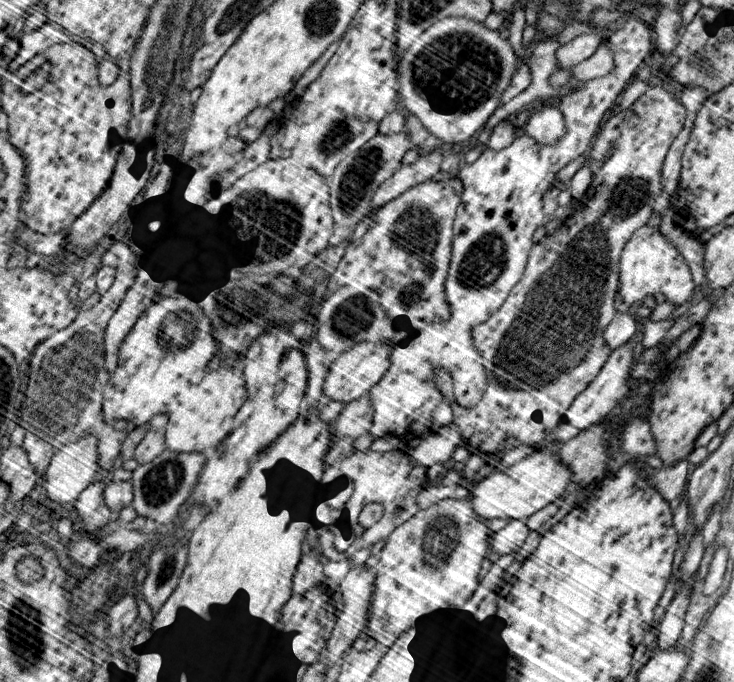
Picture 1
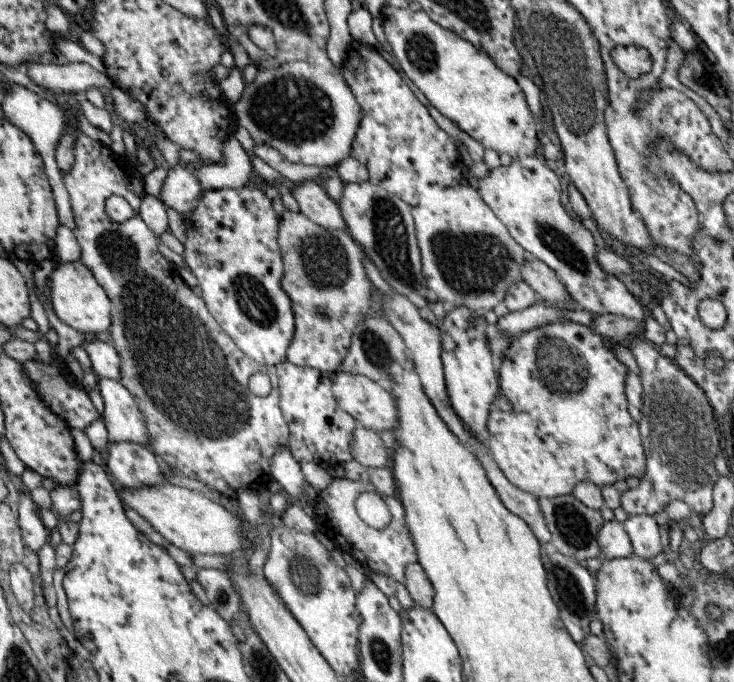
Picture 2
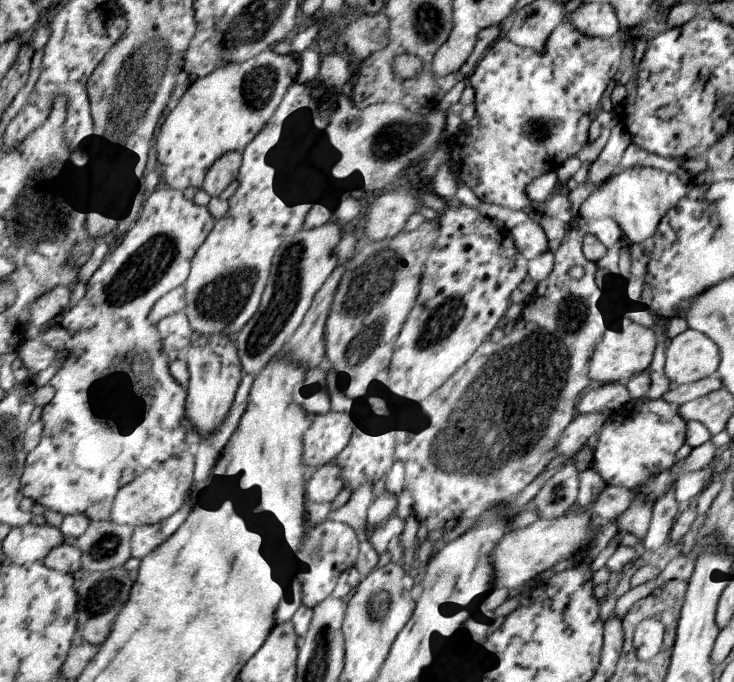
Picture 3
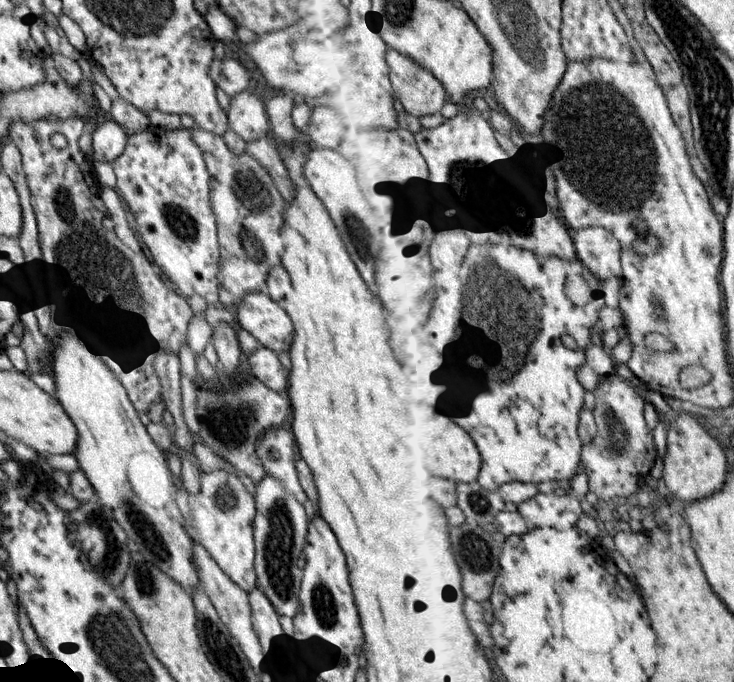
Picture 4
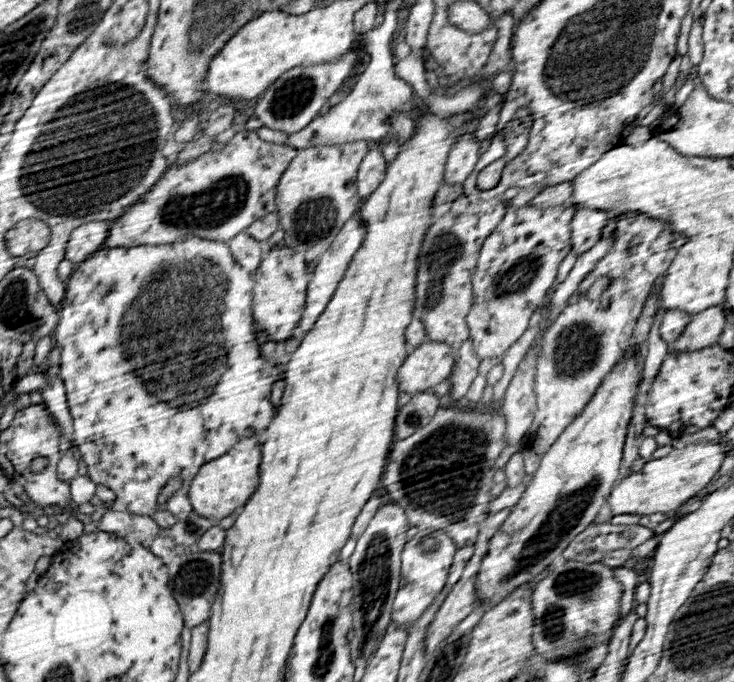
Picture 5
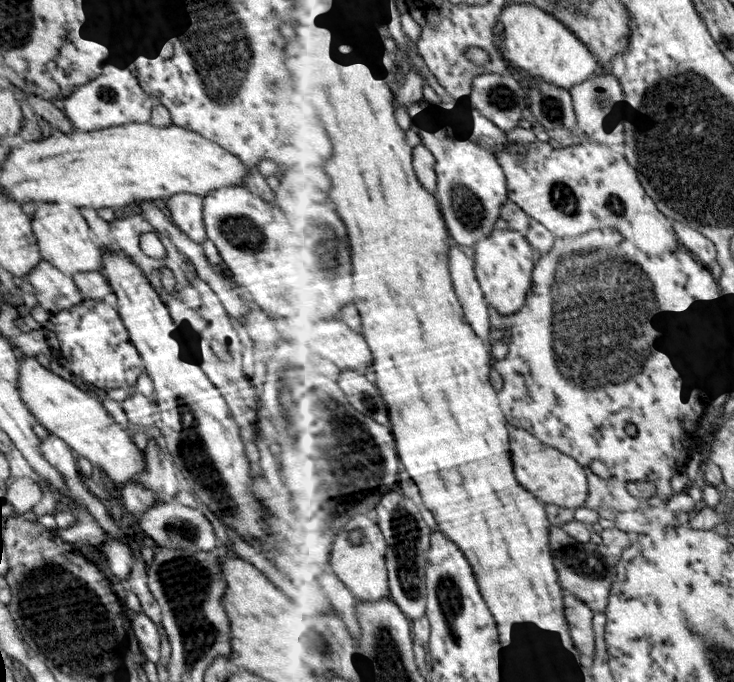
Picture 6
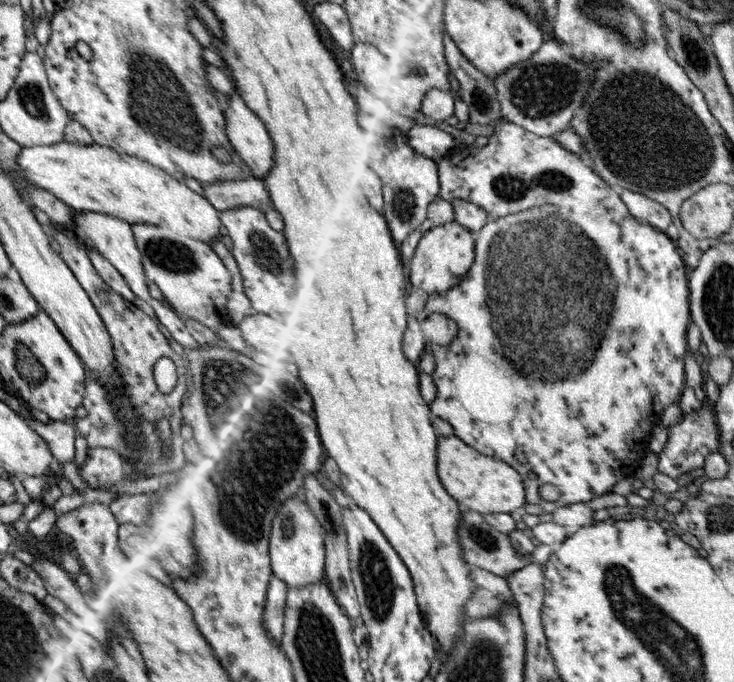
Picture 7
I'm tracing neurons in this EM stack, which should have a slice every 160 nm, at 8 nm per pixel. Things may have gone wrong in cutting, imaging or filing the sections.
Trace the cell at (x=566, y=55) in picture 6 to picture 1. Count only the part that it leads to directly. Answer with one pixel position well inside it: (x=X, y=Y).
(x=271, y=55)

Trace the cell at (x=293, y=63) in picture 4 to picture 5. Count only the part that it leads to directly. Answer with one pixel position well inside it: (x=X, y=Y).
(x=365, y=114)

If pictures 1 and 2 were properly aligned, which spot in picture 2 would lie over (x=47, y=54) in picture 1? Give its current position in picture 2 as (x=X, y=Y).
(x=693, y=96)

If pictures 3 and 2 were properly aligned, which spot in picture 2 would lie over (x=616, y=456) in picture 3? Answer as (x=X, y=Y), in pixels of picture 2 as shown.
(x=65, y=399)

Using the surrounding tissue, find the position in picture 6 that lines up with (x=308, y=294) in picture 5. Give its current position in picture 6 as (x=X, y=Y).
(x=481, y=291)

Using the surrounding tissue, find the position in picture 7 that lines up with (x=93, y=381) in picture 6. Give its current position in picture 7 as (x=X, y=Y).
(x=46, y=418)

